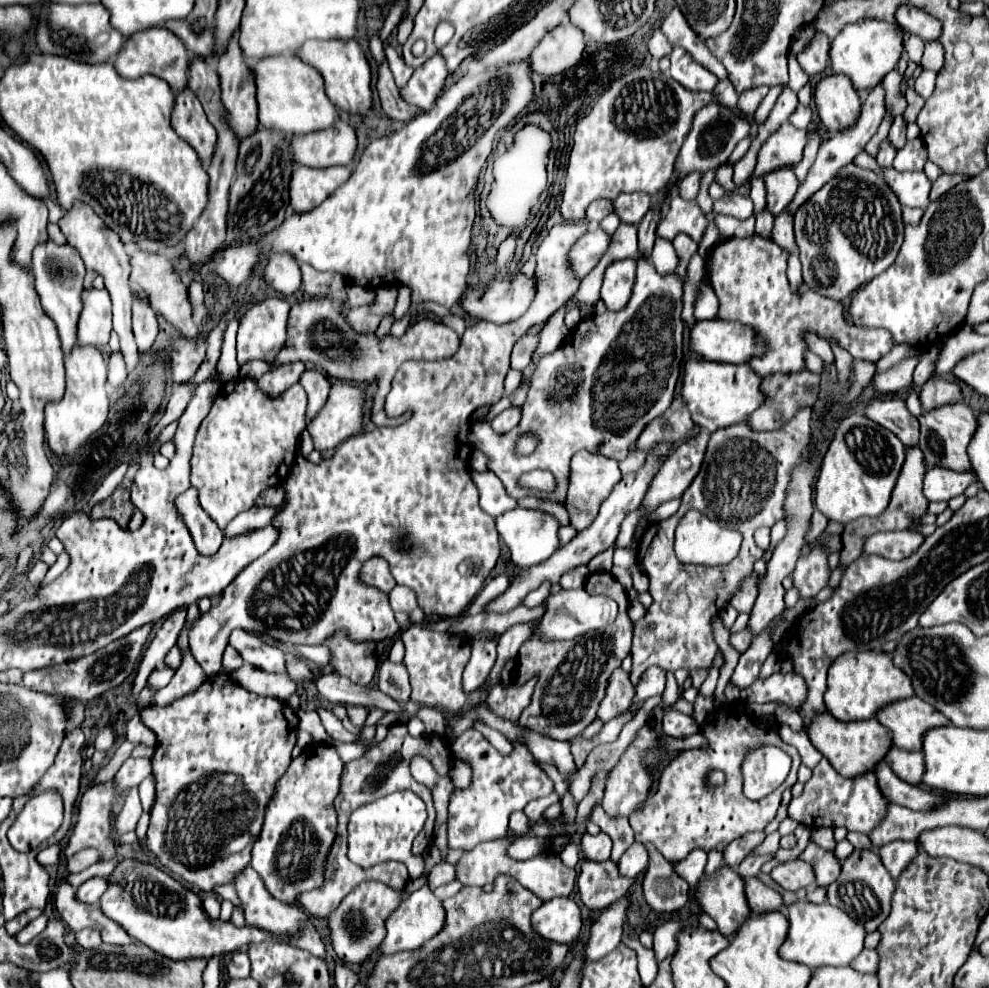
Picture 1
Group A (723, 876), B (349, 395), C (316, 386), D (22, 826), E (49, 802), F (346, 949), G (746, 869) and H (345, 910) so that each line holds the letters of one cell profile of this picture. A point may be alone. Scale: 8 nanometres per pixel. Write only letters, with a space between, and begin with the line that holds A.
A
B
C
D E
F H
G

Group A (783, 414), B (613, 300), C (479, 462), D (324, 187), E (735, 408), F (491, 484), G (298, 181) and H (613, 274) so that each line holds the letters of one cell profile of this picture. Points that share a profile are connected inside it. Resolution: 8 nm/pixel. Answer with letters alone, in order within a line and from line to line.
A
B H
C
D G
E
F

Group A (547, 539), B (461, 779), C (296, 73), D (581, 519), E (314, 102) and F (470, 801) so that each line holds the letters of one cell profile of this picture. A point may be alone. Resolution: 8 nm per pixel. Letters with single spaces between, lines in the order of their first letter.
A
B
C E
D
F

